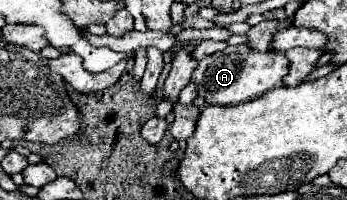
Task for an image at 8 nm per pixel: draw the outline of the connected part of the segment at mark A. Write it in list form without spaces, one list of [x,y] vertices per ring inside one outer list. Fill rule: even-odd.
[[[239,44],[239,46],[227,46],[223,52],[215,52],[199,60],[191,80],[197,84],[197,92],[199,96],[205,98],[207,104],[227,106],[227,104],[249,102],[263,96],[267,90],[281,84],[287,72],[289,72],[289,64],[281,52],[275,50],[259,52],[249,48],[247,44]]]

